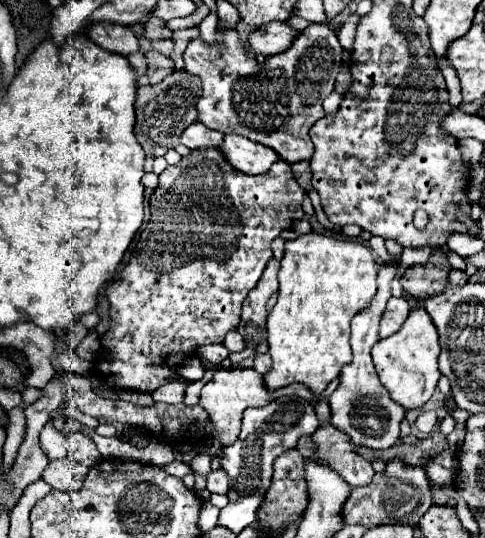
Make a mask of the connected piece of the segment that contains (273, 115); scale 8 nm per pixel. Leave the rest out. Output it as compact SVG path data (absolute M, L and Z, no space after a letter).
M310 23L304 31L296 35L292 45L278 53L272 55L270 59L264 59L264 65L268 73L258 72L259 63L247 51L246 44L238 37L236 29L228 29L219 32L213 45L206 45L200 37L192 39L184 51L184 69L192 75L198 75L202 79L202 97L198 99L198 121L208 125L210 129L218 129L222 133L236 133L244 135L248 139L254 139L258 143L264 143L278 151L278 155L288 161L310 161L312 157L312 141L310 141L310 127L316 119L324 117L324 107L322 101L334 91L334 81L342 65L342 55L344 49L338 43L336 33L330 29L328 23Z

